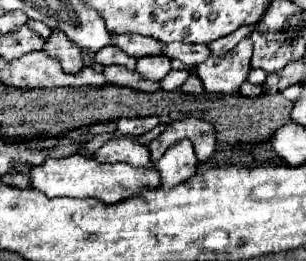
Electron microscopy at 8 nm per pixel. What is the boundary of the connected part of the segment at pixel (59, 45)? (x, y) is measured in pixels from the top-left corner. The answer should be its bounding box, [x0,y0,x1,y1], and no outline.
[46,32,84,74]

